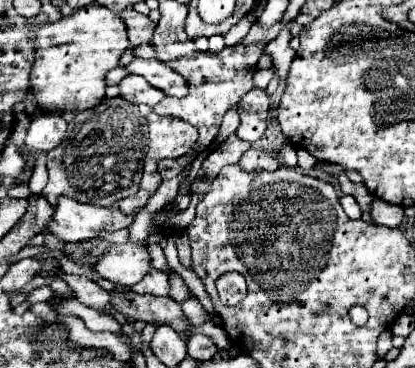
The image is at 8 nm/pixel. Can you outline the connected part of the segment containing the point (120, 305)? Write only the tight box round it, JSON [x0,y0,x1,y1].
[112,287,190,335]

